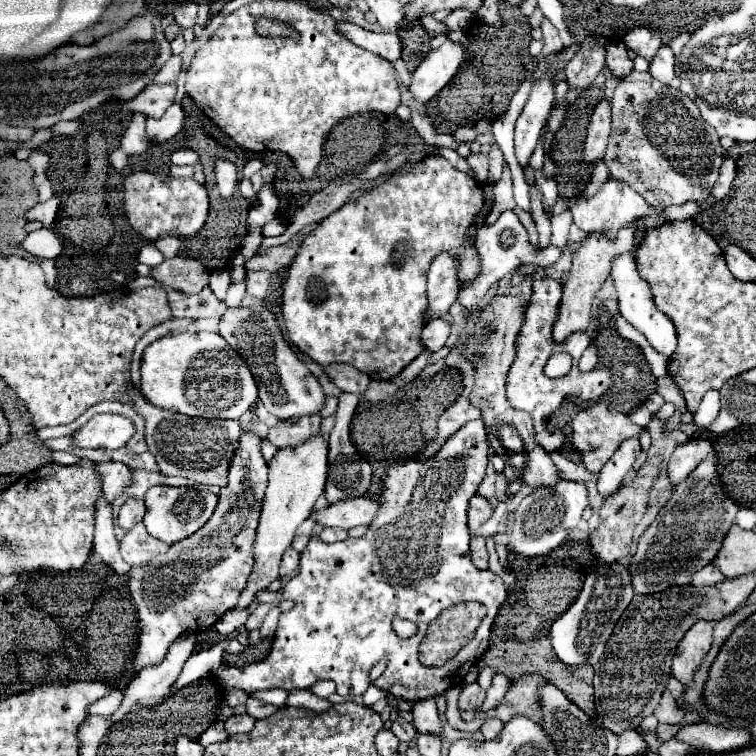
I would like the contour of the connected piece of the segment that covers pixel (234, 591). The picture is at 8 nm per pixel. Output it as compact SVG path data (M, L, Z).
M245 429L231 463L229 485L221 489L219 505L209 523L205 523L197 535L173 543L167 553L153 557L145 565L131 567L127 585L139 619L139 645L135 651L133 673L139 673L149 665L159 665L171 643L181 635L209 629L237 605L255 563L253 543L265 487L267 463L261 455L261 437L251 429Z

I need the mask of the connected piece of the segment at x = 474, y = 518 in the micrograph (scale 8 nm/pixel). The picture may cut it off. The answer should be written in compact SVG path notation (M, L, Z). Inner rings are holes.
M473 497L469 503L469 531L475 533L493 515L493 505L485 497Z

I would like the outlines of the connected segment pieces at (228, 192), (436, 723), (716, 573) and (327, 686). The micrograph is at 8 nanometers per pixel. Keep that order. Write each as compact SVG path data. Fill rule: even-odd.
M219 159L215 162L214 172L221 197L231 197L237 187L238 168L236 165L231 161Z
M435 699L415 701L411 707L411 713L413 713L413 727L420 734L429 733L441 737L442 728Z
M709 563L709 565L705 565L701 571L697 571L695 573L695 577L693 577L693 585L695 587L713 587L713 585L717 585L717 583L723 583L725 581L725 575L713 565L713 563Z
M321 681L321 683L315 683L315 685L311 685L309 687L309 691L311 693L315 693L317 697L329 697L329 695L333 695L335 693L335 687L333 687L333 683L329 683L329 681Z

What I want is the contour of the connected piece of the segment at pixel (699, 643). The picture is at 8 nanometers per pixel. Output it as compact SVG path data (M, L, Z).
M697 621L681 639L677 653L673 657L671 673L685 687L693 683L693 675L699 669L701 661L709 653L713 643L713 625L709 621Z

